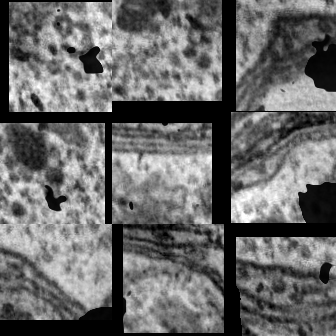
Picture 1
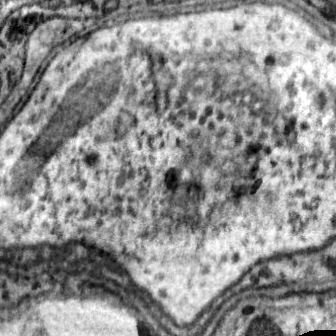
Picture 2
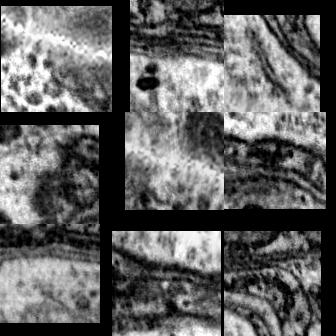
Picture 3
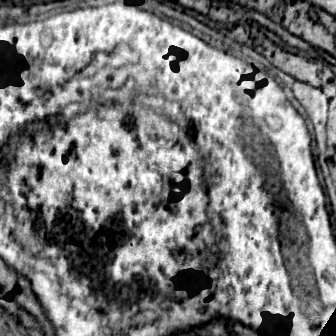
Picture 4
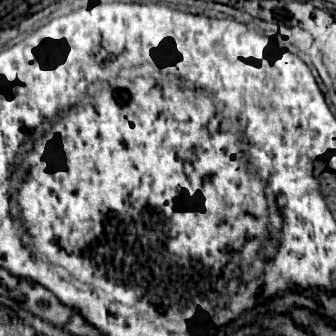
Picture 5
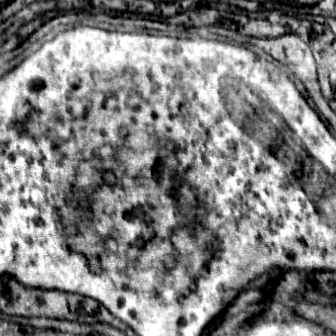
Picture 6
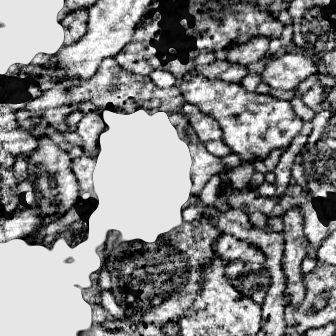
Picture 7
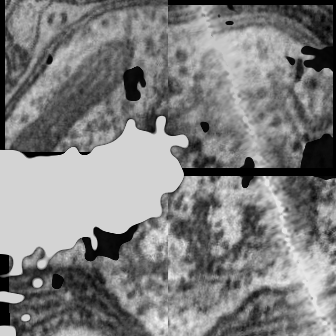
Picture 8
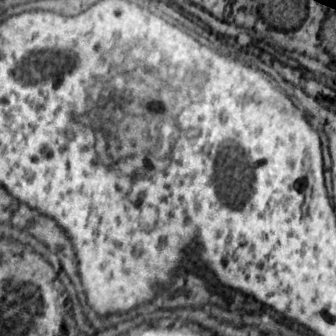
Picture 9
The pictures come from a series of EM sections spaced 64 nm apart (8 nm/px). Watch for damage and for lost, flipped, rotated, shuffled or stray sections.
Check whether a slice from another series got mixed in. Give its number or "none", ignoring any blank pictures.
7

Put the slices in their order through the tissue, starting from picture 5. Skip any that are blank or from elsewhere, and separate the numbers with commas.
5, 4, 8, 6, 2, 1, 9, 3

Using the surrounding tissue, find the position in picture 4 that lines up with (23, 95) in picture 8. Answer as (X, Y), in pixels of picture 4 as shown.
(320, 187)

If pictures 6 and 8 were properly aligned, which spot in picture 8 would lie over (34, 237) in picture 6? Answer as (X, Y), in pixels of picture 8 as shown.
(315, 239)

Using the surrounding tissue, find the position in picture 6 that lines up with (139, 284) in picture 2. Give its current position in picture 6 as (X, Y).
(212, 307)

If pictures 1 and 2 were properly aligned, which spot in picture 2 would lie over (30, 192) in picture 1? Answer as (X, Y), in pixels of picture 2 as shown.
(115, 173)

